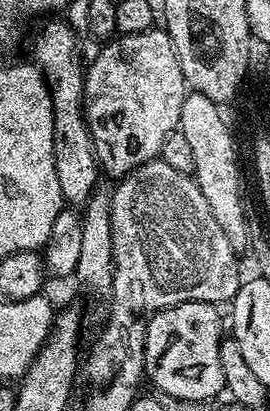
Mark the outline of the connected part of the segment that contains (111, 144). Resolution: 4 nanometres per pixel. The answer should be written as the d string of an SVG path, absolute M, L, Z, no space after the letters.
M154 26L148 28L143 34L118 35L116 38L110 39L102 48L105 49L94 58L93 65L88 65L88 67L85 68L85 85L83 86L85 103L83 107L85 109L85 121L87 122L89 133L93 139L93 152L97 155L97 163L100 171L104 173L104 175L106 172L109 176L120 178L122 176L128 176L129 173L134 172L136 168L143 166L149 160L155 160L160 157L161 151L163 150L163 142L167 138L167 134L178 131L181 123L181 111L183 110L183 102L187 95L187 85L183 78L183 70L179 66L179 58L175 54L175 46L171 42L171 38L164 27Z

